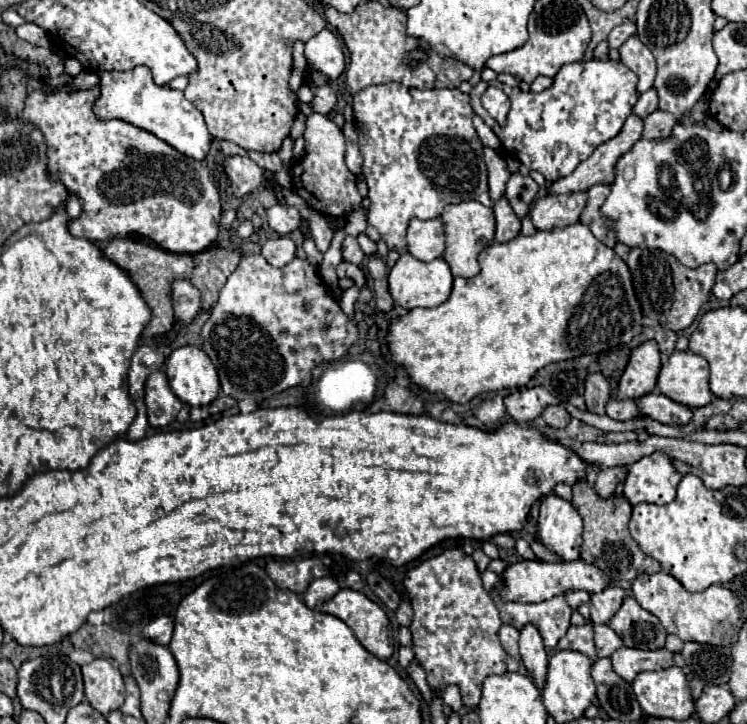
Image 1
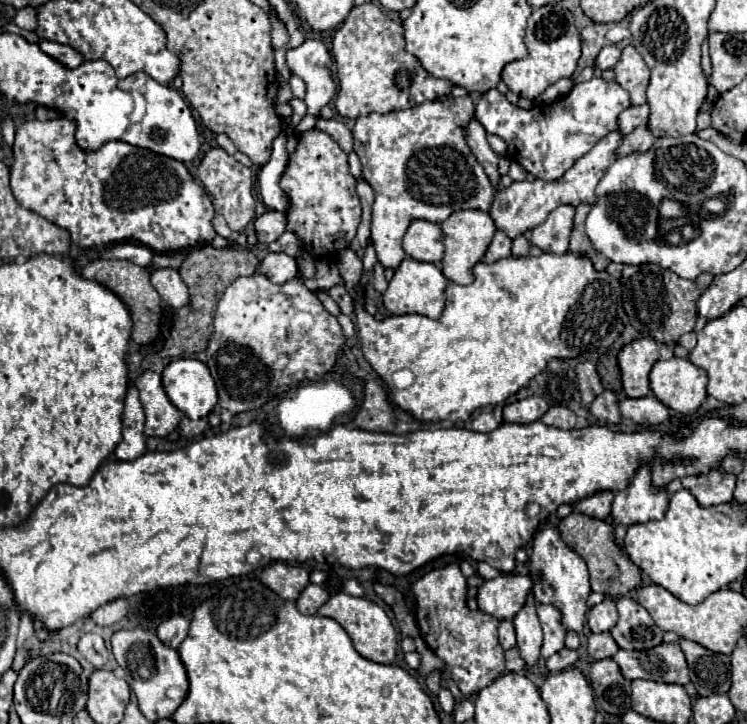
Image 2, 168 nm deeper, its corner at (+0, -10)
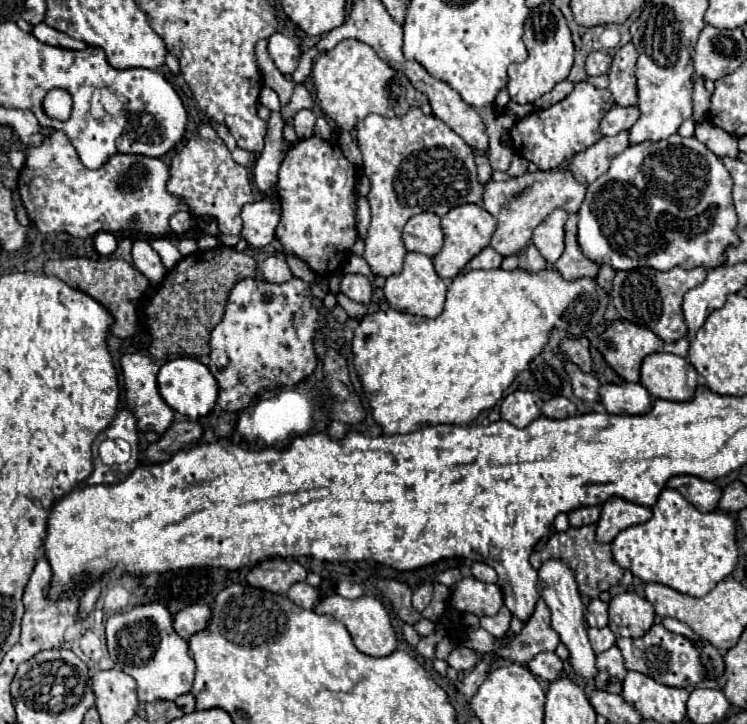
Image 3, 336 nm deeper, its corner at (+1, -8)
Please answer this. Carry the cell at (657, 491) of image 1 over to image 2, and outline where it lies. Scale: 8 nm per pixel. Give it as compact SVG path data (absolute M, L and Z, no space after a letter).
M644 464L636 470L630 484L616 492L612 502L612 516L624 526L662 520L668 510L668 502L668 492L664 488L654 488L652 484L652 466Z

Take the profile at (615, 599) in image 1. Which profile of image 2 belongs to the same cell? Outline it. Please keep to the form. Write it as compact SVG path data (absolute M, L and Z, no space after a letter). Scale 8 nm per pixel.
M606 598L588 612L588 626L592 632L612 630L614 624L616 624L616 606L612 598Z

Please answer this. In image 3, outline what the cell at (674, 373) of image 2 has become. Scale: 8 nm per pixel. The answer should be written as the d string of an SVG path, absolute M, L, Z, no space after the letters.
M653 352L641 364L641 384L653 398L685 402L695 396L697 370L687 358Z

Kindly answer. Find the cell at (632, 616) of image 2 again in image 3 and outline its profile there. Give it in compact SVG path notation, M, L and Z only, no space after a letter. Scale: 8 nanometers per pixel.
M623 592L609 602L609 628L615 636L639 638L655 624L655 610L649 600L635 592Z

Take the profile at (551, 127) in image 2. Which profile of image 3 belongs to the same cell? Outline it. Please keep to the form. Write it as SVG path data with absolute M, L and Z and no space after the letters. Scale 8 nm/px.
M591 82L575 84L573 92L565 96L561 102L553 104L551 108L535 110L529 116L515 122L515 126L511 128L511 140L515 152L525 156L539 170L553 170L561 166L569 156L583 152L585 148L589 148L601 138L599 122L605 116L603 110L605 102L613 104L609 90L599 90Z

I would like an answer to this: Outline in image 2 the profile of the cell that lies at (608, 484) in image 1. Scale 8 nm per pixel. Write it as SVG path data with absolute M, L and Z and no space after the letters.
M602 490L602 492L596 492L580 502L574 504L574 510L582 512L582 514L588 514L592 518L600 518L600 520L606 520L610 516L610 508L612 508L612 500L614 500L614 492L610 490Z

